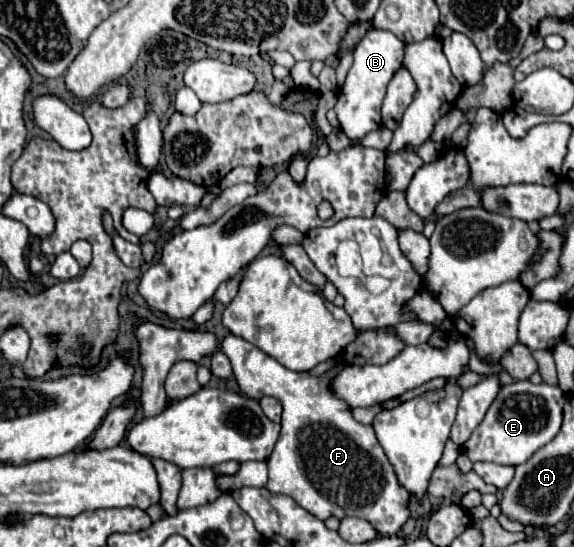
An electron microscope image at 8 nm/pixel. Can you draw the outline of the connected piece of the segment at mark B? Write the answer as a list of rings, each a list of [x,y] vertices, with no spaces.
[[[369,29],[367,35],[357,43],[353,51],[355,63],[347,73],[347,79],[339,91],[339,99],[335,105],[335,113],[347,137],[361,139],[369,131],[381,127],[381,103],[389,81],[403,65],[403,47],[405,43],[401,39],[397,39],[391,31],[383,29]]]

